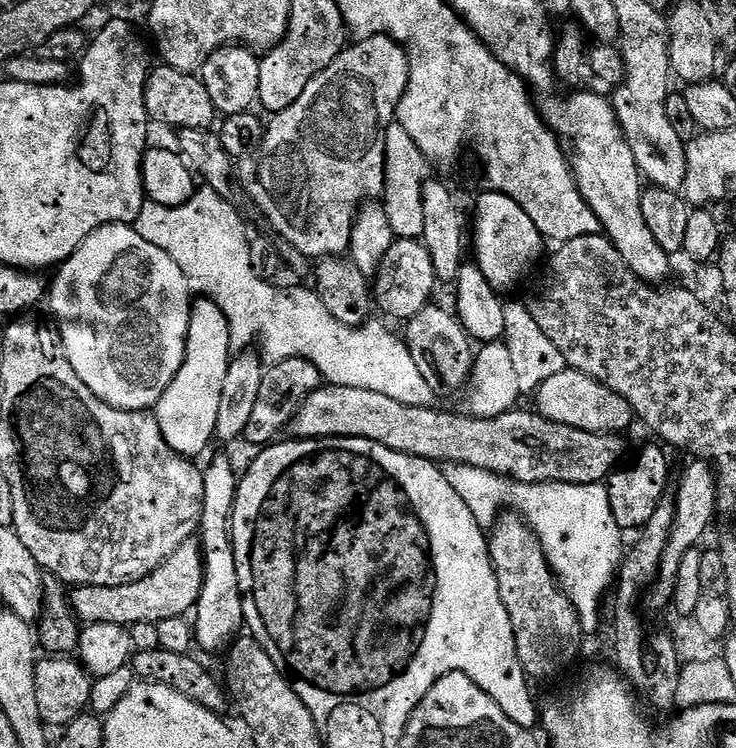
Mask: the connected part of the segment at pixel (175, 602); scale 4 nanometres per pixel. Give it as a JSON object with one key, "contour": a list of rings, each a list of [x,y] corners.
{"contour":[[[199,539],[182,542],[172,556],[162,562],[146,578],[122,586],[73,587],[70,592],[76,619],[89,624],[113,624],[130,629],[136,623],[161,624],[166,618],[187,617],[195,609],[202,594],[204,582],[204,556]]]}

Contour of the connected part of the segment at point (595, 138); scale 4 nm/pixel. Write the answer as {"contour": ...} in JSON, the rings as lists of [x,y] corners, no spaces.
{"contour":[[[576,90],[573,96],[548,96],[544,101],[539,101],[538,111],[544,118],[545,124],[551,128],[552,132],[560,141],[560,148],[564,151],[565,156],[568,157],[568,165],[572,167],[572,174],[576,177],[576,185],[578,190],[582,194],[582,198],[590,206],[590,210],[594,210],[594,214],[598,218],[603,235],[607,236],[611,240],[612,244],[618,250],[618,254],[622,254],[622,262],[626,262],[626,266],[630,266],[630,270],[634,270],[634,274],[639,280],[645,280],[647,284],[659,285],[661,282],[673,275],[670,262],[668,261],[669,252],[662,250],[662,246],[658,246],[658,241],[655,240],[654,234],[650,234],[650,226],[646,226],[646,218],[642,218],[642,206],[640,205],[640,194],[642,191],[642,177],[638,166],[634,162],[634,152],[630,150],[630,142],[626,142],[626,138],[622,134],[620,129],[620,123],[616,117],[616,112],[612,109],[611,99],[607,95],[599,96],[596,92],[580,92],[584,90]]]}

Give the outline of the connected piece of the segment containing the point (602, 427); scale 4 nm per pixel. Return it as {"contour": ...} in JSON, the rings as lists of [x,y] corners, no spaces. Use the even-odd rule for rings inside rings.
{"contour":[[[567,366],[562,370],[562,374],[546,378],[546,382],[542,382],[542,386],[536,389],[534,399],[536,399],[535,411],[541,416],[562,426],[574,426],[574,430],[624,434],[624,431],[634,424],[632,407],[630,402],[626,402],[626,398],[622,398],[622,394]]]}

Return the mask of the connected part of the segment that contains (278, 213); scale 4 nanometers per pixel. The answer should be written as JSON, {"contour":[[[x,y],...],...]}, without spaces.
{"contour":[[[367,36],[365,40],[349,43],[330,66],[326,66],[321,73],[313,78],[302,94],[286,106],[281,112],[275,113],[267,121],[264,130],[264,140],[251,152],[243,157],[238,164],[238,184],[244,187],[244,192],[256,203],[256,208],[268,219],[268,224],[281,237],[283,243],[297,248],[309,258],[323,258],[325,256],[344,256],[351,249],[352,231],[360,206],[369,202],[376,202],[384,195],[384,171],[386,170],[386,134],[388,128],[396,119],[396,111],[400,105],[402,94],[406,94],[406,86],[410,82],[410,62],[408,49],[390,36]]]}

